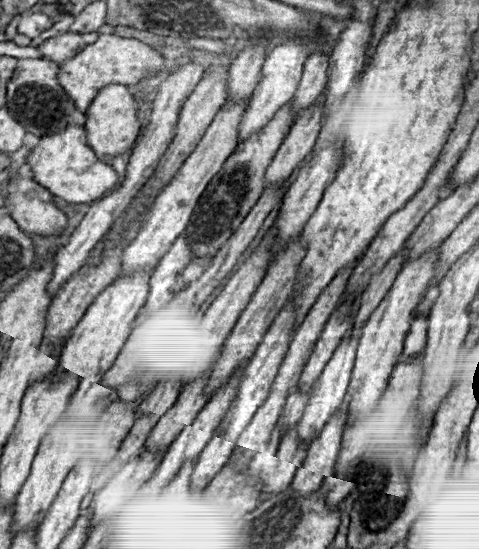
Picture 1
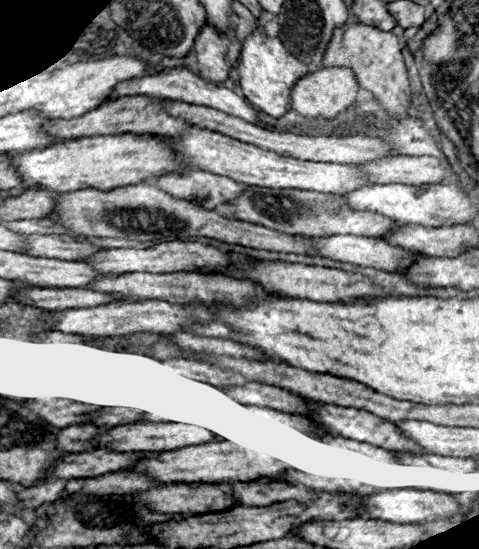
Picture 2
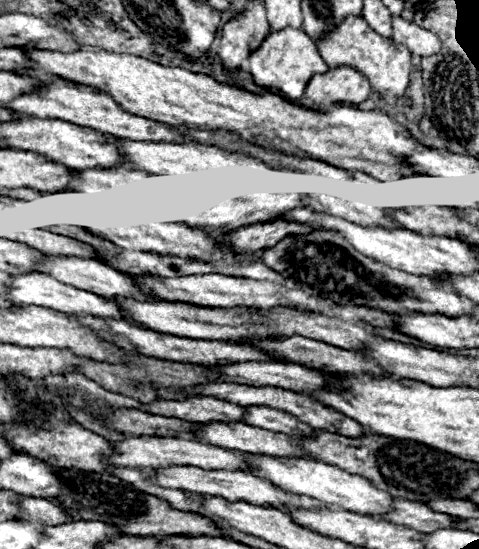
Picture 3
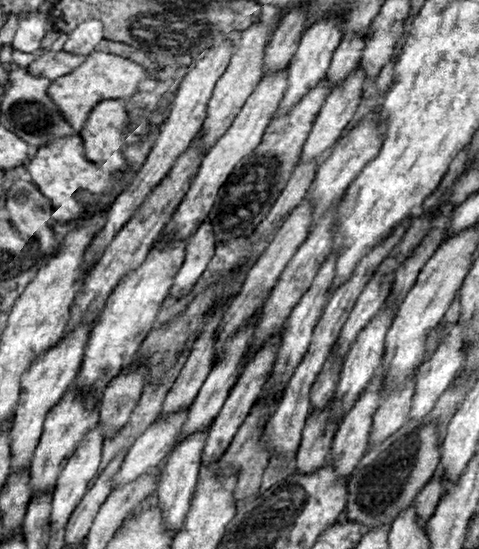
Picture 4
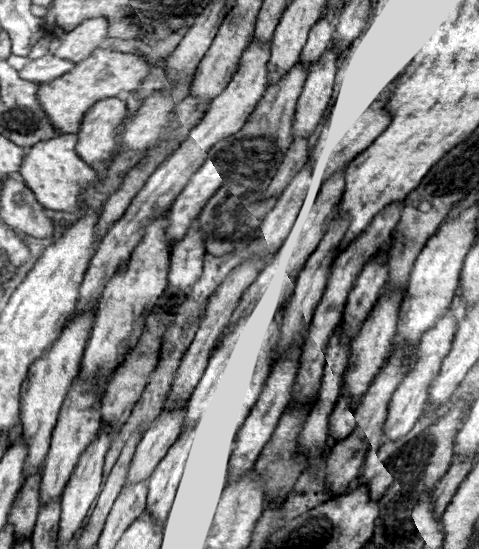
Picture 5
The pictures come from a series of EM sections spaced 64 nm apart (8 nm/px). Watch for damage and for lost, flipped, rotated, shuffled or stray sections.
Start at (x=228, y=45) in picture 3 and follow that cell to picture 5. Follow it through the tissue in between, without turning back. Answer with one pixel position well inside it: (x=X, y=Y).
(x=20, y=213)

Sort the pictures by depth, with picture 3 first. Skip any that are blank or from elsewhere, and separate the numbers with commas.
3, 5, 4, 1, 2

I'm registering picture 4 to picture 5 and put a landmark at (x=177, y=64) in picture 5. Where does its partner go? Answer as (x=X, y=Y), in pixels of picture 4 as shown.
(x=197, y=81)

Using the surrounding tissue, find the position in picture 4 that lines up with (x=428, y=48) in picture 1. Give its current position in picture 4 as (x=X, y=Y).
(x=456, y=48)

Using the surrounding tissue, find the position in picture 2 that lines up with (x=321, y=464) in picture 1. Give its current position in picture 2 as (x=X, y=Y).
(x=106, y=465)

